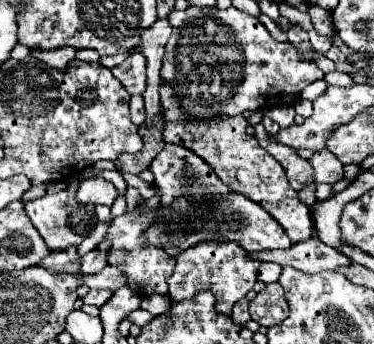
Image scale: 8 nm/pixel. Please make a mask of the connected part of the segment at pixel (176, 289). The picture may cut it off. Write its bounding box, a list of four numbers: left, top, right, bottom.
[169,240,261,316]

